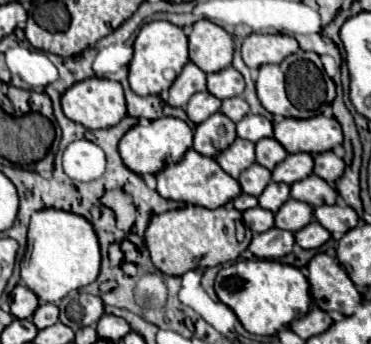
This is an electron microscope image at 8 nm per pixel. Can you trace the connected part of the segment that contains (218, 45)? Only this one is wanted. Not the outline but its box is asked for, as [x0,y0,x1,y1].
[189,20,233,72]

